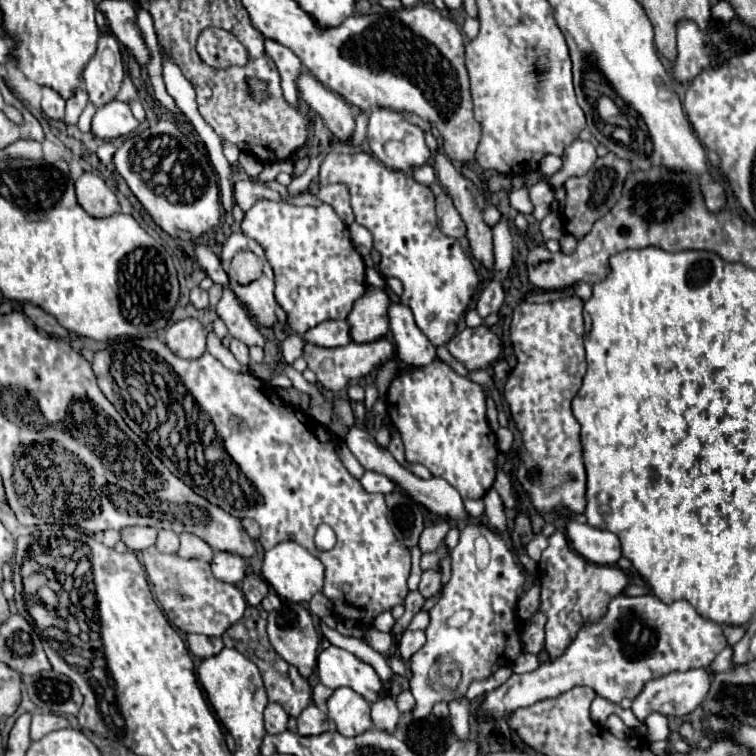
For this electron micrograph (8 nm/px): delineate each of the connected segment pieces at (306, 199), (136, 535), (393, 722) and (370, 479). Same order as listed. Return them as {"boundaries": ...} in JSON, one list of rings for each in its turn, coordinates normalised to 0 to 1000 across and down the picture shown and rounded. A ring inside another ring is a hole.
{"boundaries":[[[[376,254],[376,265],[381,265],[389,272],[405,272],[405,270],[415,272],[415,270],[423,270],[423,265],[415,257],[410,257],[410,254],[399,254],[394,259],[384,259],[381,254]]],[[[169,696],[159,701],[159,712],[175,730],[183,730],[204,722],[206,704],[209,704],[206,698],[196,698],[196,696]]],[[[508,915],[508,921],[492,931],[492,955],[495,955],[497,966],[508,966],[513,971],[521,971],[529,947],[532,944],[524,937],[524,929],[516,923],[513,915]]],[[[484,624],[479,632],[476,632],[479,643],[484,646],[484,651],[503,651],[503,653],[513,653],[524,646],[521,635],[516,635],[513,630],[508,627],[500,627],[500,624]]]]}

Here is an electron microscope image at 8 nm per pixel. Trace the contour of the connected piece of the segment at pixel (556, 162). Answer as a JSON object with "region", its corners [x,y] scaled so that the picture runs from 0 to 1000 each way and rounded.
{"region":[[[733,204],[720,206],[717,214],[714,214],[714,225],[717,225],[717,230],[725,230],[725,233],[730,233],[733,228],[738,228],[741,220],[743,220],[743,212],[741,212],[738,206],[733,206]]]}

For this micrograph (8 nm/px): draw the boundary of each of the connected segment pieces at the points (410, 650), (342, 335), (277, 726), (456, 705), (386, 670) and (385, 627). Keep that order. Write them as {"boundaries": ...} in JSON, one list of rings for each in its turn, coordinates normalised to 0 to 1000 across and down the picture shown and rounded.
{"boundaries":[[[[537,833],[537,836],[532,839],[529,849],[526,849],[526,860],[529,860],[532,873],[540,876],[540,873],[545,870],[545,865],[550,865],[550,862],[561,854],[561,849],[563,849],[563,841],[561,841],[558,833],[550,833],[550,836]]],[[[431,423],[423,429],[426,437],[410,434],[399,447],[410,455],[429,458],[429,460],[444,460],[444,458],[458,458],[463,452],[460,442],[460,429],[455,423]]],[[[357,929],[349,939],[349,960],[354,971],[370,971],[378,966],[378,955],[381,955],[381,944],[376,942],[376,937],[365,929]]],[[[608,923],[608,926],[601,926],[593,931],[595,934],[595,958],[598,958],[598,966],[601,971],[606,974],[606,979],[616,981],[619,979],[619,950],[622,950],[622,931]]],[[[423,823],[423,828],[426,828],[426,839],[437,847],[437,852],[442,852],[442,854],[447,854],[447,857],[455,857],[455,860],[466,862],[468,868],[479,870],[481,876],[487,876],[489,881],[495,881],[495,886],[500,889],[500,894],[503,894],[503,899],[505,899],[508,905],[516,905],[516,902],[519,902],[521,889],[519,889],[519,884],[513,881],[511,870],[508,870],[503,862],[497,862],[481,844],[452,841],[450,836],[434,831],[434,828],[426,825],[426,823]]],[[[508,810],[495,820],[495,831],[500,831],[503,836],[519,836],[521,823],[524,823],[524,817],[516,810]]]]}

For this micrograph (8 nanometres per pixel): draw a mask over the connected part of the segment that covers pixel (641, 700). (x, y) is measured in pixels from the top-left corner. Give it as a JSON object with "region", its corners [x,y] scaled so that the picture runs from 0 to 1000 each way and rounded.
{"region":[[[921,884],[921,886],[907,886],[907,889],[886,889],[870,899],[860,899],[854,905],[854,910],[847,915],[847,921],[836,929],[836,934],[841,934],[841,944],[862,944],[862,942],[873,942],[878,947],[907,947],[913,944],[918,937],[926,934],[926,929],[931,926],[937,910],[939,910],[939,899],[942,899],[942,889],[937,889],[934,884]]]}

